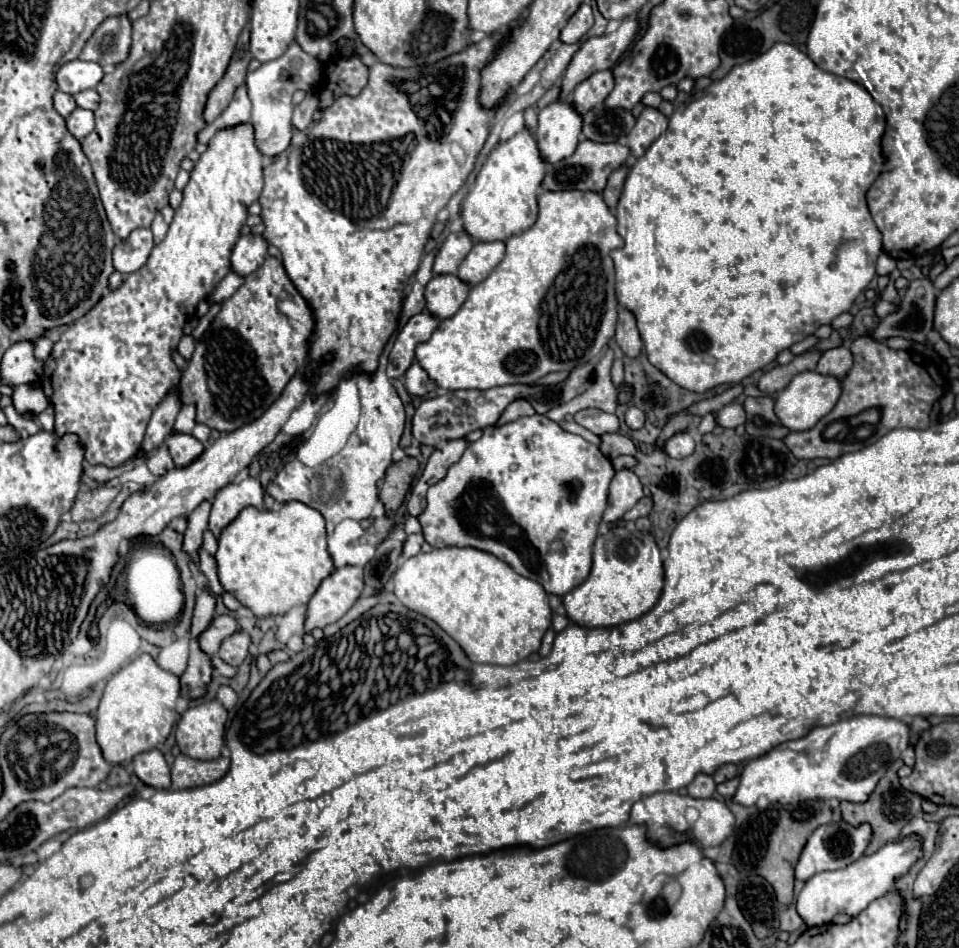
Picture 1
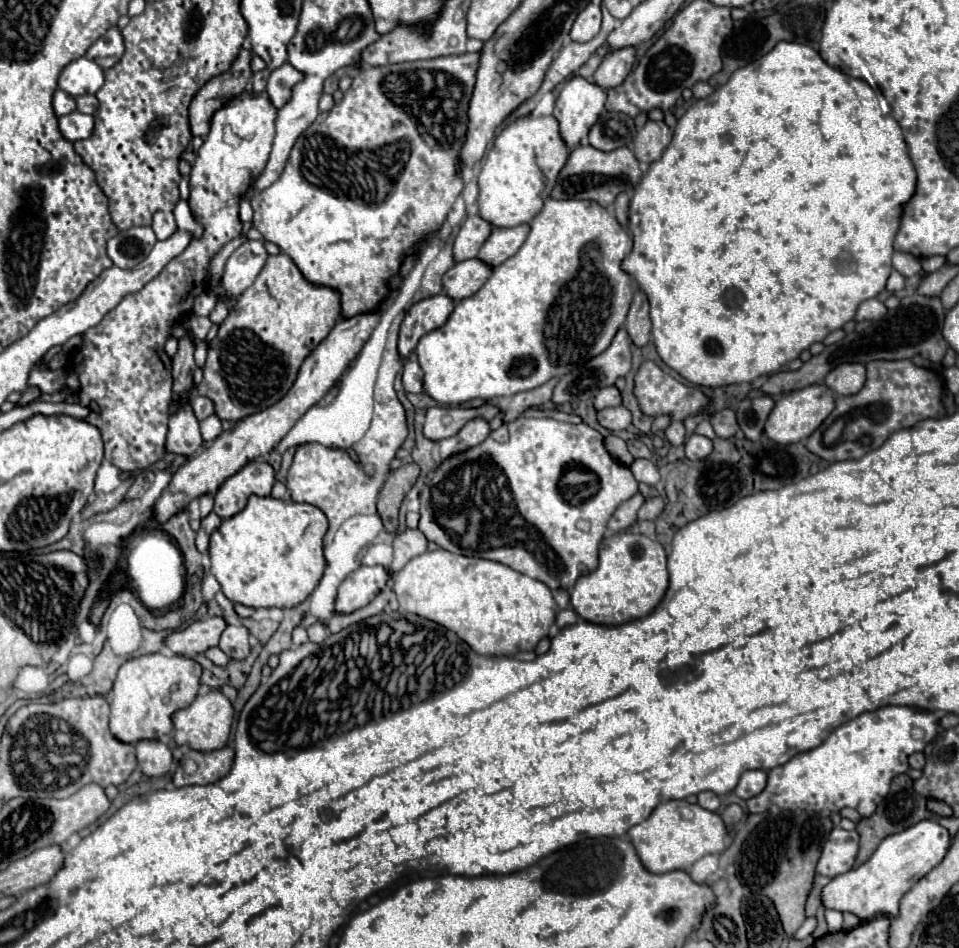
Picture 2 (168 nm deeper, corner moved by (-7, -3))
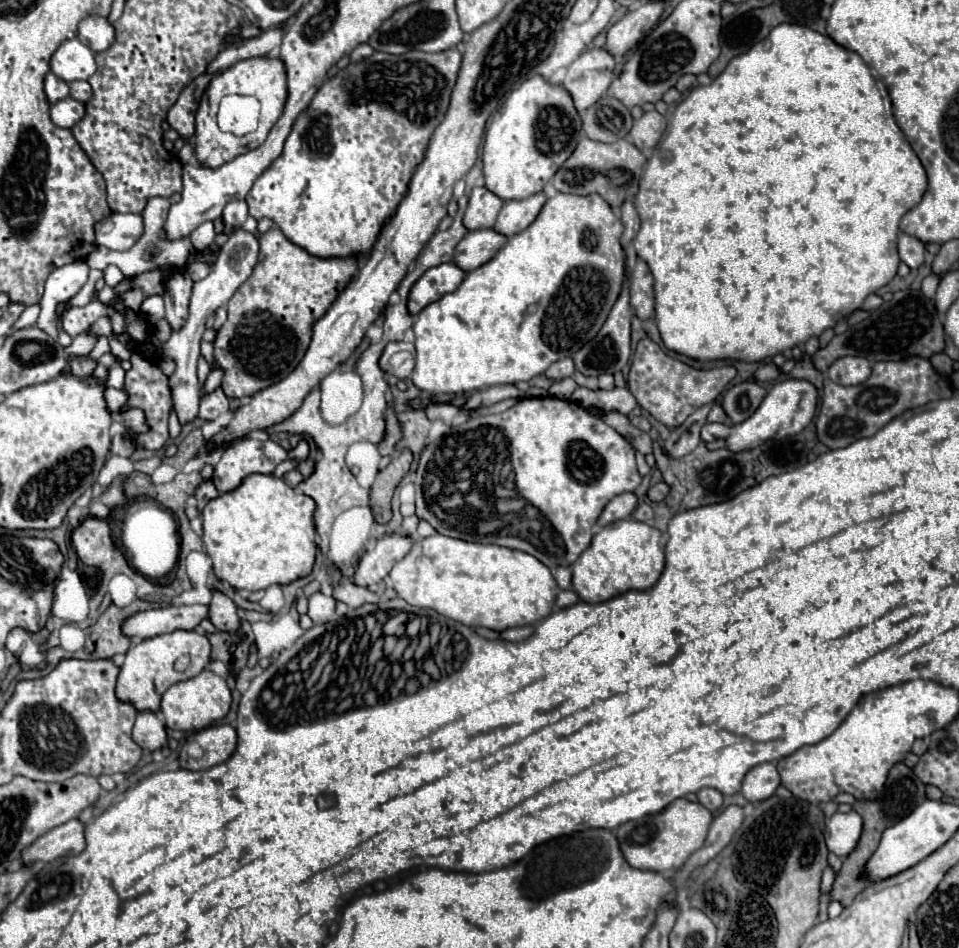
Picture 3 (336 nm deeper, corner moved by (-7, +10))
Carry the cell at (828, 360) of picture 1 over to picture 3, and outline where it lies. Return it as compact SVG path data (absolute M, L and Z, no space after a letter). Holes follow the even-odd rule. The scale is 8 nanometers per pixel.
M864 357L836 359L828 369L828 377L842 385L858 385L870 377L870 361Z

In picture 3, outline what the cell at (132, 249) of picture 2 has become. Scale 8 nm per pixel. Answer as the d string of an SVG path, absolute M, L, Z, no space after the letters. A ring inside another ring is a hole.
M114 213L96 227L96 241L112 251L128 251L144 233L142 215Z

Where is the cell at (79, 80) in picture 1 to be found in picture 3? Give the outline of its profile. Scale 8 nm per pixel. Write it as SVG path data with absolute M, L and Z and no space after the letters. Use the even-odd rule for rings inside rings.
M68 39L52 55L50 69L66 83L72 83L78 79L90 79L96 73L94 55L96 53L84 43L80 43L78 39Z

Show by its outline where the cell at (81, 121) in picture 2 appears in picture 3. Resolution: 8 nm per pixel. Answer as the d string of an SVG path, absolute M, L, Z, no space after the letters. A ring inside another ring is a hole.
M66 97L66 99L62 99L62 101L58 101L58 103L54 103L54 105L50 107L50 117L52 117L52 121L54 121L58 127L66 127L66 129L70 129L70 127L74 127L76 123L80 123L82 117L84 117L84 113L86 113L84 103L76 101L76 99L72 99L72 97Z

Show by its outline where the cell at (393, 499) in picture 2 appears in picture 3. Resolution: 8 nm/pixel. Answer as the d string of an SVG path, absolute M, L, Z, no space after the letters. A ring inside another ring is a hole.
M402 451L392 463L382 469L370 489L370 507L374 511L374 517L378 523L388 523L392 519L392 495L396 485L402 481L402 477L408 473L412 463L412 451Z

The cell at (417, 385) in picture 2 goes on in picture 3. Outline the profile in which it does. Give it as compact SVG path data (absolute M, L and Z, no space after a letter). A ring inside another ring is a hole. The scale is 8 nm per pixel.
M388 343L382 357L380 357L380 367L384 373L394 375L398 379L408 379L414 371L414 361L416 361L416 349L412 343Z

